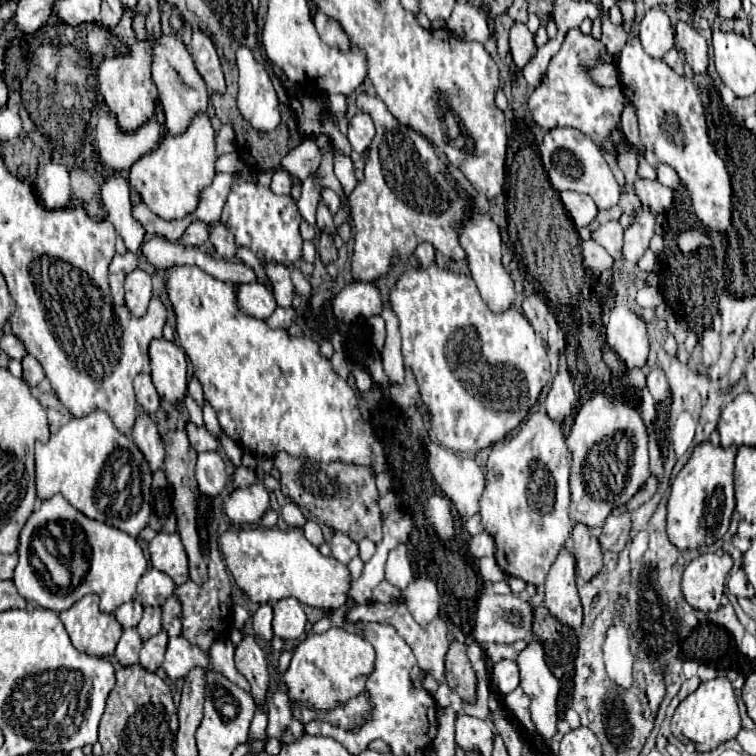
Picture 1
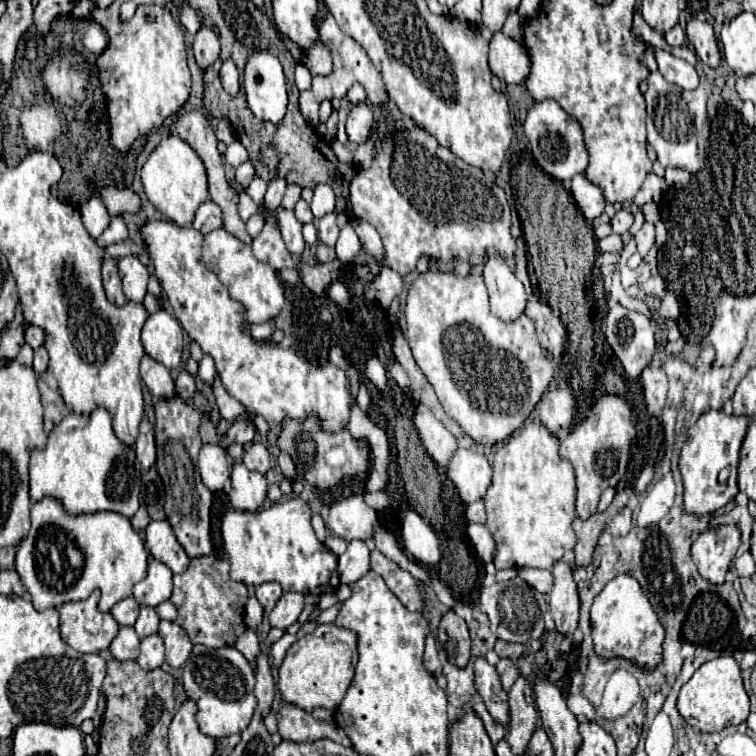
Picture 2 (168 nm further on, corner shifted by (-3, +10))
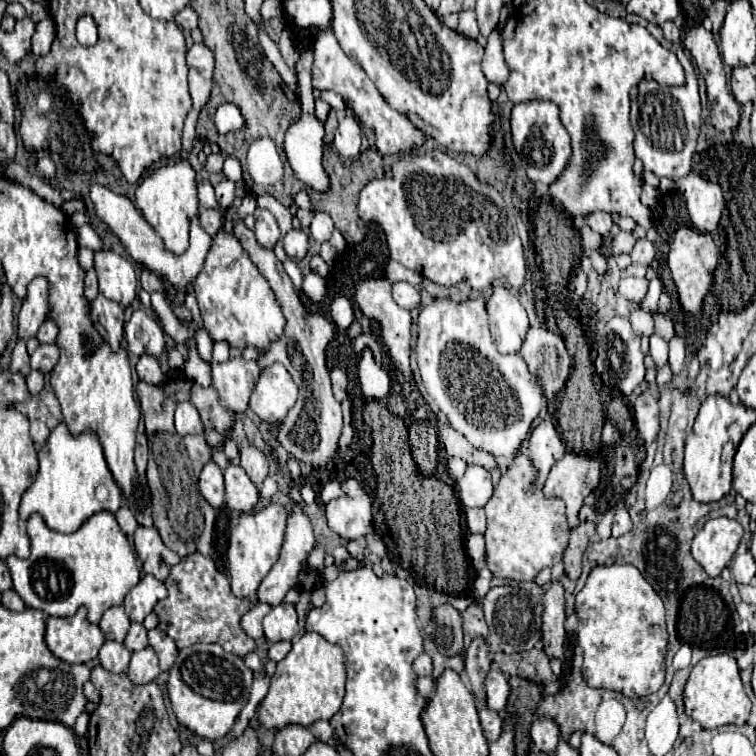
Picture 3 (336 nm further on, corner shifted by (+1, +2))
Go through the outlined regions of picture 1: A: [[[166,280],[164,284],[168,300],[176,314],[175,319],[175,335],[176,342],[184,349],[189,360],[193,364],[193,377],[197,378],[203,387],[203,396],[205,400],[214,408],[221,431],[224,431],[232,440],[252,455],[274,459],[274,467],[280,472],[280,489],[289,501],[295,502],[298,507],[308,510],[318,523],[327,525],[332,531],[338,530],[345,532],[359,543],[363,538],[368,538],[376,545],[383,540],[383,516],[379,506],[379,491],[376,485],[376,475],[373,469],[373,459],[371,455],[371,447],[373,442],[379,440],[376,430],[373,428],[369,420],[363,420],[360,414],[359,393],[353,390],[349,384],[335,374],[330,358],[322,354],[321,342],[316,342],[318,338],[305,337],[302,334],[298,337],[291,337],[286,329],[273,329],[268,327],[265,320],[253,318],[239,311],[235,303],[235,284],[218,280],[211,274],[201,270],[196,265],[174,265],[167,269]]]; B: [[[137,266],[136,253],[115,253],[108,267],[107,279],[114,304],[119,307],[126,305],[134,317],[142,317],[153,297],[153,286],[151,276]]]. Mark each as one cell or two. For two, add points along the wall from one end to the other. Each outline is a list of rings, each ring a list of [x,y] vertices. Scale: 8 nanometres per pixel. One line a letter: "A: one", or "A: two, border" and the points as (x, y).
A: two, border (274, 458), (278, 451), (284, 450), (291, 455), (318, 461), (340, 460), (372, 467)
B: two, border (136, 268), (123, 281), (125, 304)

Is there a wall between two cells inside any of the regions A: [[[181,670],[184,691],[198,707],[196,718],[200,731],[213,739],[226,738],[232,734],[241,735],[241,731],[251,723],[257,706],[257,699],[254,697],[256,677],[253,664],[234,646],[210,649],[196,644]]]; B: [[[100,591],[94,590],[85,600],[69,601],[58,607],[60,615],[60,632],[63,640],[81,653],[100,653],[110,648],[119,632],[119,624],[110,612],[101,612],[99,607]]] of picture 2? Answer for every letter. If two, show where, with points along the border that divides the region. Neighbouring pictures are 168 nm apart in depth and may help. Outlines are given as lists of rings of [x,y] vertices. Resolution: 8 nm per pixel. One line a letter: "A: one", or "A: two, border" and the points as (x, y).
A: one
B: one

